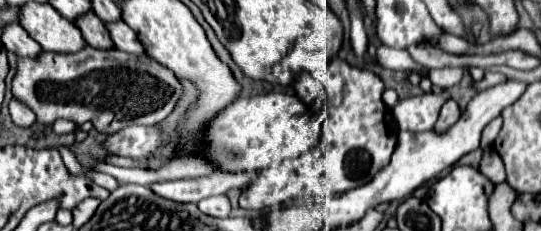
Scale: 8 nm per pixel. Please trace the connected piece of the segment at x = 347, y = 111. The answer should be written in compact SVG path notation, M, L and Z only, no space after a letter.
M333 57L325 77L325 91L329 97L329 121L323 137L309 153L263 169L257 179L241 193L239 205L243 209L267 209L307 195L341 195L349 189L365 185L391 157L397 145L397 125L391 109L383 103L383 81L369 69L351 67Z

